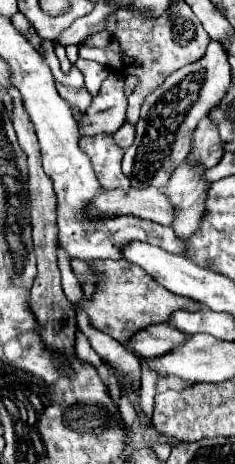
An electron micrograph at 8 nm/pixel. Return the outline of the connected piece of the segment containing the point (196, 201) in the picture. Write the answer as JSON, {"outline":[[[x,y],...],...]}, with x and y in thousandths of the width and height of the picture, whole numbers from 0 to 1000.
{"outline":[[[787,349],[745,362],[719,397],[694,409],[745,444],[736,496],[779,517],[796,517],[847,491],[847,478],[872,461],[872,431],[898,392],[864,388],[864,375],[872,362],[855,353]]]}

